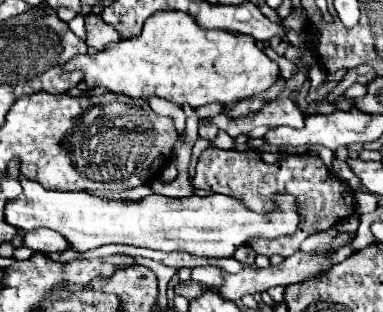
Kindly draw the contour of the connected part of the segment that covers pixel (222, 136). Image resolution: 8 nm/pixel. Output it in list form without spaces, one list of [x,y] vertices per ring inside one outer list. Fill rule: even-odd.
[[[219,130],[216,138],[211,143],[211,146],[223,150],[233,150],[235,148],[235,142],[225,131]]]

